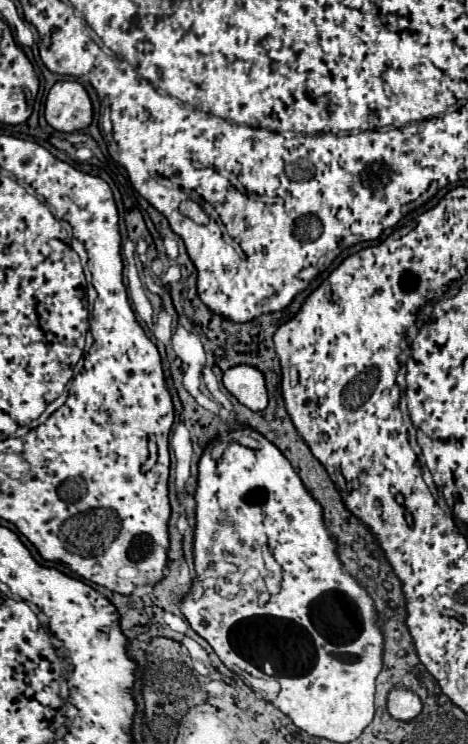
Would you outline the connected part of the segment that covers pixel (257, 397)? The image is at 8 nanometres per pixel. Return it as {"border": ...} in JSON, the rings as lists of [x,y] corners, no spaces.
{"border":[[[235,366],[223,374],[225,388],[253,412],[261,412],[267,406],[267,390],[263,374],[253,366]]]}

